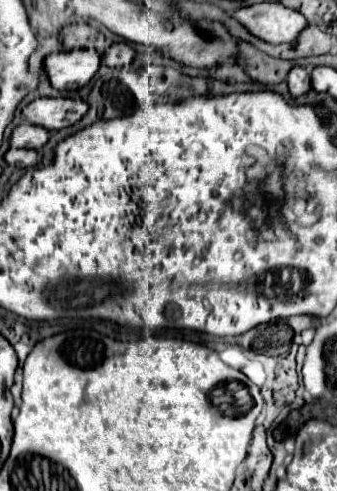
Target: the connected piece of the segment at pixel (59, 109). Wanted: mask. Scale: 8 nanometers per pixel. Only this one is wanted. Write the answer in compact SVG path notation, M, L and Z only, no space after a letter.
M38 97L22 109L22 115L32 125L40 125L44 129L62 129L80 121L86 111L88 105L78 99Z

